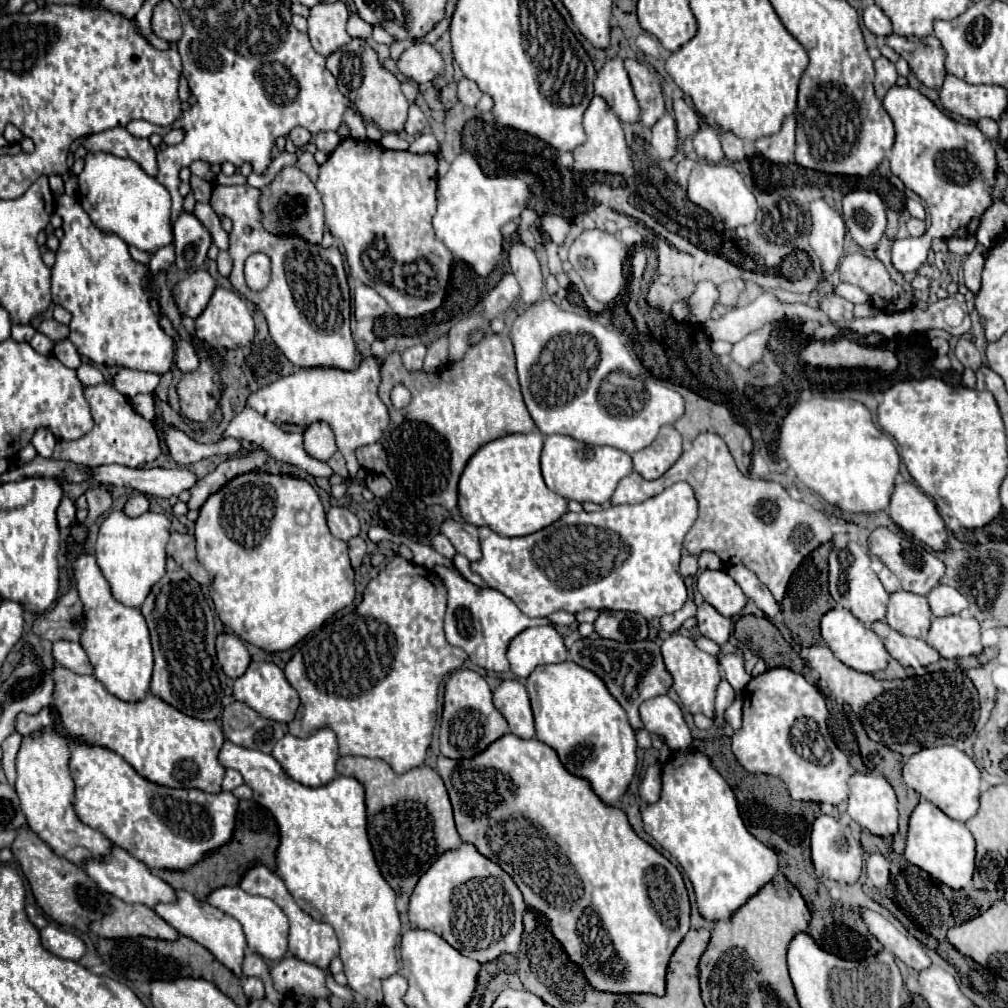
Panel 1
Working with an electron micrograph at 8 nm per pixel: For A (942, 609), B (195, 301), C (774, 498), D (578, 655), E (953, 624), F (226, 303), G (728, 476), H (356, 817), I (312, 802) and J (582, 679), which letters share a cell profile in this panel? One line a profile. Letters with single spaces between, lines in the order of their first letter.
A
B
C G
D
E
F
H I
J

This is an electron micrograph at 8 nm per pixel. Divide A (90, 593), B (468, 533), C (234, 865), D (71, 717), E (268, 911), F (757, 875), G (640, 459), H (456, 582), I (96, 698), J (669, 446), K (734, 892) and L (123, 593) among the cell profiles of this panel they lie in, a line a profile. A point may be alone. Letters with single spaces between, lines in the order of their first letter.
A
B
C
D I
E
F K
G J
H
L

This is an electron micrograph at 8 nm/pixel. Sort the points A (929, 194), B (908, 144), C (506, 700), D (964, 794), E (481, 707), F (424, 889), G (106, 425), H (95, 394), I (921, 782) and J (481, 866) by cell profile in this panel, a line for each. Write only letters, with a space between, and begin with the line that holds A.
A B
C
D I
E
F J
G H

